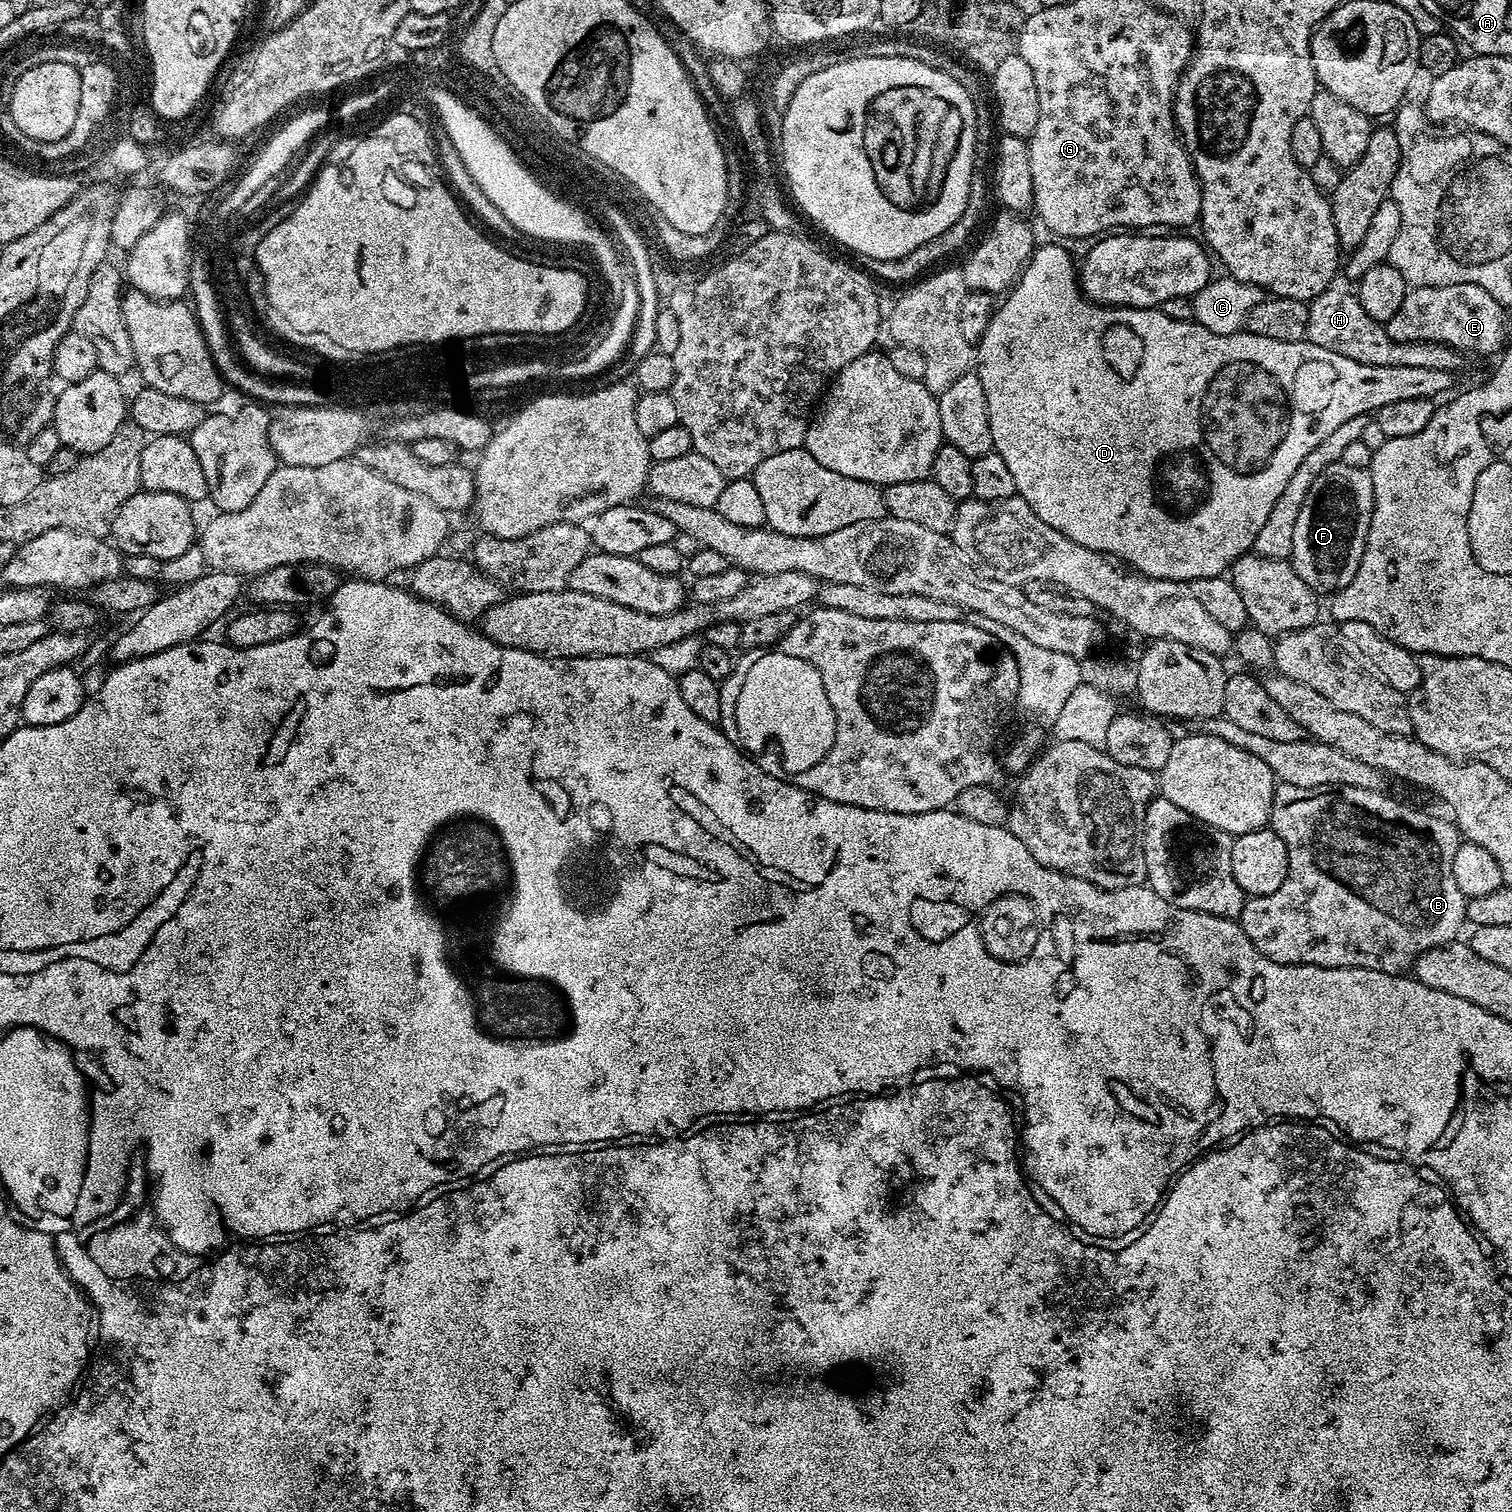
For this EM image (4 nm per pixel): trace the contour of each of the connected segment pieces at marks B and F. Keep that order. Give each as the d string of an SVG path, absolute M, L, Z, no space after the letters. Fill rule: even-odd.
M1277 783L1270 827L1278 834L1278 838L1282 838L1282 842L1286 842L1288 873L1282 886L1278 886L1274 894L1248 896L1238 921L1246 938L1250 938L1250 942L1266 958L1279 964L1309 964L1323 968L1365 968L1395 976L1407 973L1415 965L1416 959L1426 950L1453 943L1459 937L1456 935L1459 934L1460 927L1466 924L1466 897L1462 894L1462 890L1458 890L1458 882L1454 882L1454 854L1462 842L1460 831L1451 819L1443 820L1440 816L1431 816L1420 808L1411 808L1410 805L1403 804L1392 796L1383 796L1374 789L1376 788L1372 786L1355 788L1341 784L1336 788L1326 786L1311 788Z
M1338 463L1326 466L1326 470L1322 470L1322 474L1314 478L1314 486L1310 486L1310 494L1306 494L1306 502L1302 502L1302 514L1298 514L1298 522L1294 525L1294 550L1290 557L1292 567L1304 578L1313 592L1335 594L1352 581L1362 562L1362 554L1368 541L1373 506L1374 486L1369 469Z

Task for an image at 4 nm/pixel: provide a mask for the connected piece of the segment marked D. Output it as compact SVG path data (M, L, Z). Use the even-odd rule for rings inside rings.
M1052 243L1056 244L1044 244L1041 248L1039 245L1033 251L1032 257L1024 265L1024 271L1020 273L1019 280L1012 285L1007 295L1001 299L1005 300L1001 302L1000 306L998 304L995 311L991 313L989 324L974 348L974 371L976 377L982 382L982 390L986 394L986 406L990 414L992 447L1002 458L1002 462L1006 462L1006 467L1010 469L1010 474L1014 477L1016 495L1021 496L1028 503L1030 510L1034 514L1038 514L1038 518L1042 518L1042 522L1046 522L1046 526L1054 526L1056 532L1066 534L1066 538L1078 542L1078 546L1086 546L1095 552L1103 552L1115 558L1119 563L1131 568L1132 571L1141 572L1144 576L1158 578L1159 580L1187 582L1198 578L1225 575L1239 556L1253 551L1252 543L1254 538L1258 538L1258 530L1262 530L1262 526L1266 523L1266 518L1270 515L1270 508L1274 506L1276 501L1276 494L1284 489L1286 482L1290 482L1290 477L1293 476L1294 470L1298 470L1302 458L1306 458L1306 454L1310 454L1310 450L1314 450L1314 446L1318 446L1318 442L1322 442L1322 438L1326 438L1333 430L1338 430L1338 426L1350 422L1350 418L1375 414L1382 406L1386 406L1390 402L1402 402L1405 398L1436 400L1440 398L1443 392L1449 391L1448 393L1451 393L1453 391L1452 380L1454 380L1454 376L1453 373L1446 370L1426 370L1426 366L1366 366L1366 362L1354 362L1354 358L1342 358L1342 354L1334 354L1334 350L1322 350L1322 346L1314 346L1308 343L1307 339L1280 342L1274 338L1255 336L1247 330L1238 331L1233 336L1223 336L1222 334L1214 334L1210 330L1206 330L1202 325L1193 322L1191 319L1175 320L1174 317L1167 316L1164 310L1160 308L1113 308L1106 304L1094 304L1080 290L1078 268L1074 260L1072 264L1071 254L1060 245L1063 243Z

